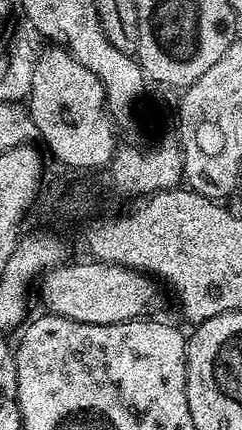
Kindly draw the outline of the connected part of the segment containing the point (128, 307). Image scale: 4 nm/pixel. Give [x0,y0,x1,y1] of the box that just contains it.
[41,260,156,324]

